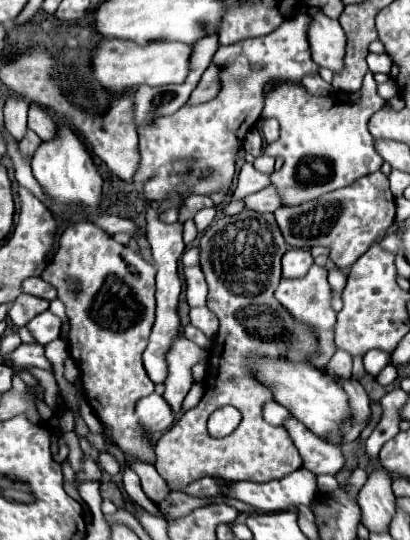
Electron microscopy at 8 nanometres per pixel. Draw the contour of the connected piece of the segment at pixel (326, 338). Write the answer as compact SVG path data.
M312 266L308 270L308 274L304 278L294 278L294 280L286 280L282 278L278 290L276 290L276 300L300 322L306 322L310 326L316 328L318 332L318 354L310 360L310 364L314 368L320 368L324 370L328 360L332 358L332 354L336 352L334 348L334 322L336 322L336 312L332 310L332 288L326 280L326 268L320 268L320 266Z

